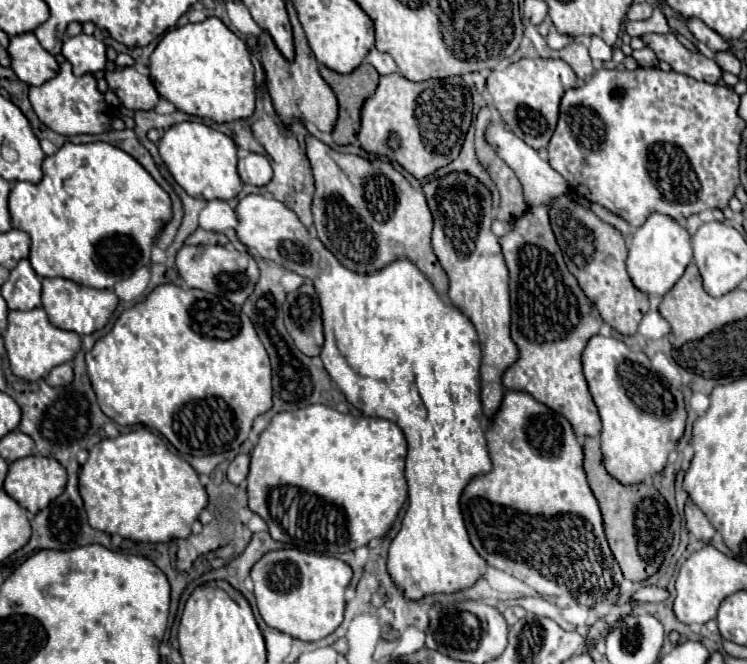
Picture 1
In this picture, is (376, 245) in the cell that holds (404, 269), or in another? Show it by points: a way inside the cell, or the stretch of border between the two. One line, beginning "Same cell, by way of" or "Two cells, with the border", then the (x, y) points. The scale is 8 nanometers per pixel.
Two cells, with the border (366, 273), (384, 268), (386, 264), (390, 264), (390, 262), (398, 260), (398, 258), (408, 257), (408, 260), (411, 260), (430, 280)

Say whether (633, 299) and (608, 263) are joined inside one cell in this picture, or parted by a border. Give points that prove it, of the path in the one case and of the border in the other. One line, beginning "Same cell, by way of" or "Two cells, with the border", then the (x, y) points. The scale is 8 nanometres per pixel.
Same cell, by way of (618, 281)

